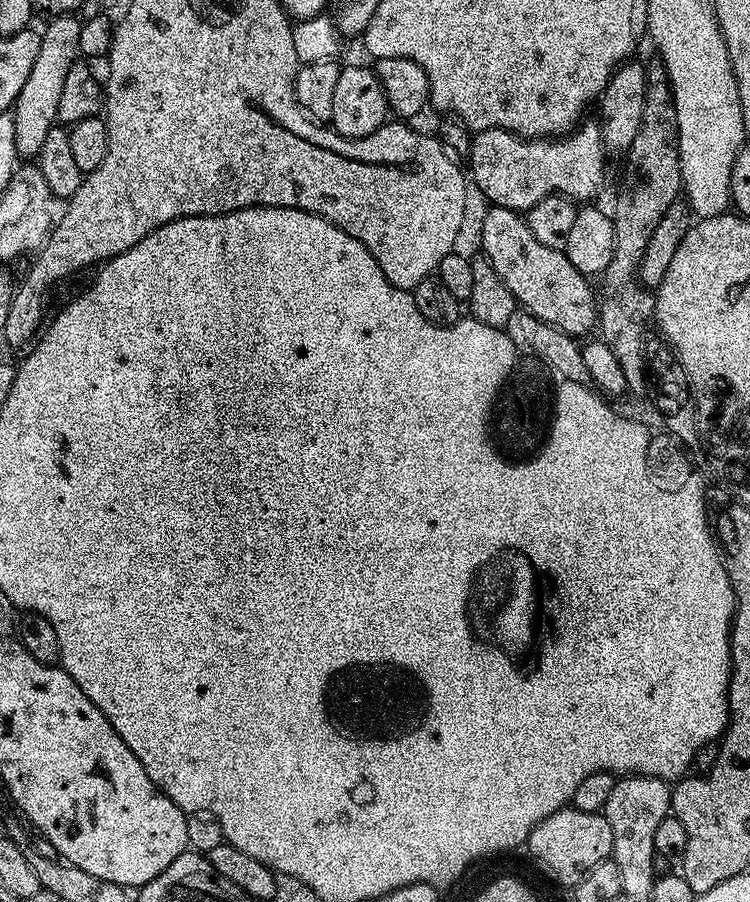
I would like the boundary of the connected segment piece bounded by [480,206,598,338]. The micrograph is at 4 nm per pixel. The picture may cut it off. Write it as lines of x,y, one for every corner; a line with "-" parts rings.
492,206
487,210
489,212
480,220
480,248
484,251
481,253
483,259
490,262
494,274
498,274
506,290
510,290
517,305
531,316
537,316
542,322
560,328
567,336
587,337
587,332
598,324
598,292
597,289
596,292
592,289
593,281
576,269
574,262
570,262
564,251
550,249
540,242
531,232
527,219
517,209

